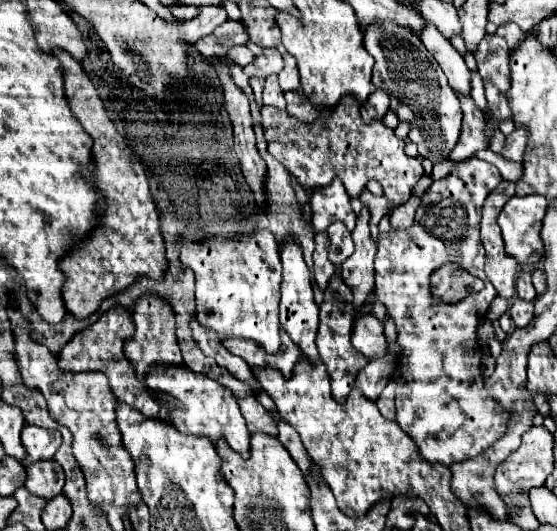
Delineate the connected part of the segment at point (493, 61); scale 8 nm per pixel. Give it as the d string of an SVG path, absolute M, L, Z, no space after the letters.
M487 34L475 52L477 68L485 84L485 98L493 112L491 122L487 122L487 136L493 134L493 126L501 120L511 118L507 90L509 90L509 46L497 34Z

